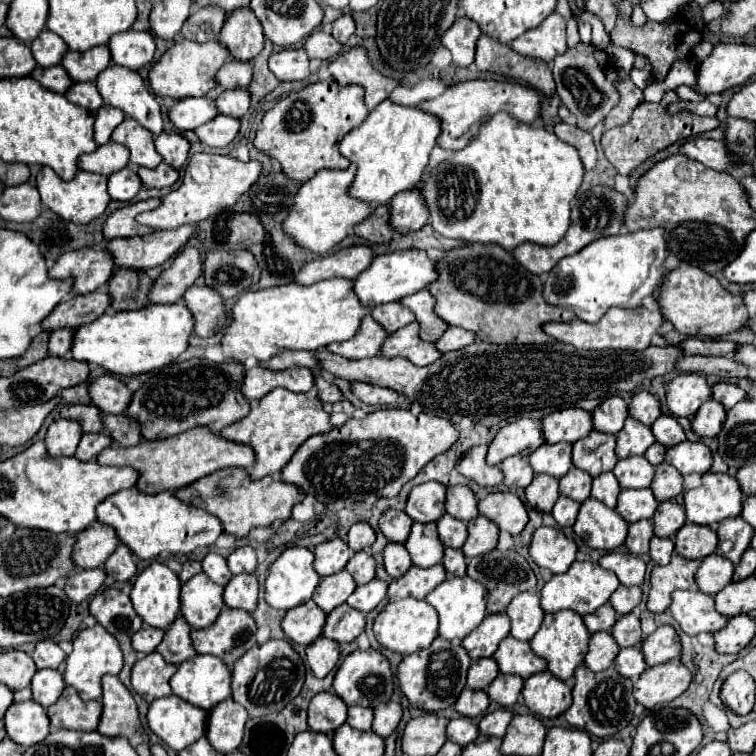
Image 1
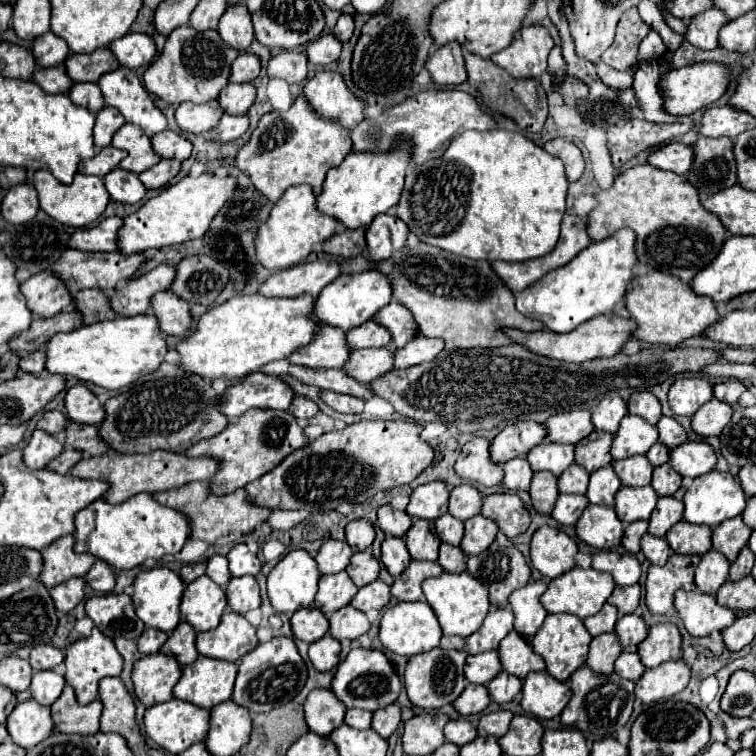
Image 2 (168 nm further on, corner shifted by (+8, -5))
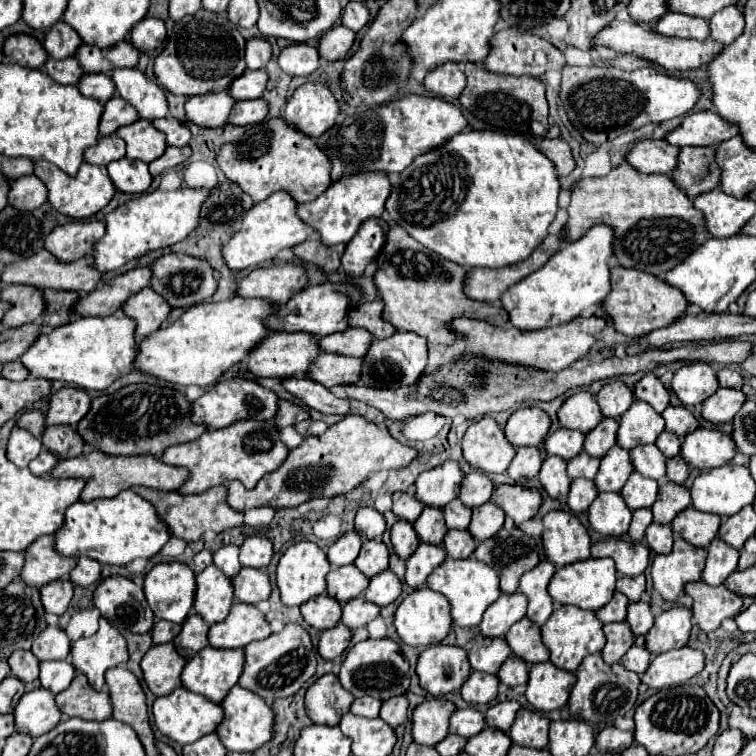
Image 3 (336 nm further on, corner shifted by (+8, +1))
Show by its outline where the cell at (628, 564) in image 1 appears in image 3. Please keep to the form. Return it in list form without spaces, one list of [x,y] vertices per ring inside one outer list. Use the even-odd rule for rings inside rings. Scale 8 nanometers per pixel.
[[[607,539],[591,547],[591,557],[611,557],[619,575],[641,575],[649,565],[649,549],[643,543]]]

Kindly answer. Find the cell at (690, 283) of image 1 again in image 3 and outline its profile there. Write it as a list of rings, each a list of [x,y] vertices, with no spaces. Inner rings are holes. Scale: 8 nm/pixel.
[[[621,265],[611,269],[611,293],[605,299],[605,311],[619,333],[631,339],[641,339],[655,329],[675,323],[687,307],[689,305],[683,301],[683,293],[679,293],[679,289],[671,289],[667,281],[637,269],[623,269]]]

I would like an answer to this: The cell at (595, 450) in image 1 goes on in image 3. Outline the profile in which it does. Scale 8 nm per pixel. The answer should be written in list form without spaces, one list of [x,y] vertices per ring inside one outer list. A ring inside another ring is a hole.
[[[603,419],[593,431],[585,435],[585,453],[601,459],[613,445],[615,445],[615,435],[617,435],[617,421],[615,419]]]

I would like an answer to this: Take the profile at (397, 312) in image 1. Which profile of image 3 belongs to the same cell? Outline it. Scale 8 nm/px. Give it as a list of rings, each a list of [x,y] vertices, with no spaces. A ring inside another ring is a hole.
[[[349,327],[347,331],[339,331],[339,333],[331,333],[331,335],[323,337],[319,341],[319,345],[323,351],[329,351],[329,353],[363,357],[363,353],[367,353],[371,341],[373,341],[373,337],[371,337],[371,333],[367,333],[367,329]]]

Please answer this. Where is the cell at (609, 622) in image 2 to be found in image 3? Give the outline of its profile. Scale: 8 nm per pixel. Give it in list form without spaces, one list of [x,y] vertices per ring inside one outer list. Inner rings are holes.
[[[615,593],[613,599],[599,611],[595,611],[595,615],[601,619],[625,619],[627,615],[627,605],[629,605],[629,599],[623,595],[623,593]]]

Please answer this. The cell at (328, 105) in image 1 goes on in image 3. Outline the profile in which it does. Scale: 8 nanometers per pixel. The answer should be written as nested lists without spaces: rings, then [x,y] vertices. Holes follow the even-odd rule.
[[[283,117],[247,127],[245,135],[237,143],[223,145],[217,163],[227,179],[249,193],[255,203],[281,189],[289,191],[297,203],[305,203],[317,199],[331,185],[331,161],[327,153],[319,149],[315,137],[299,133],[295,125],[291,125]]]

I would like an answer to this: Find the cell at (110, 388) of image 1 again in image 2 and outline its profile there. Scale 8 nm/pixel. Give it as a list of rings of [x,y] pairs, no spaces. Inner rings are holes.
[[[75,385],[65,395],[65,415],[79,425],[97,425],[103,421],[103,405],[89,389]]]

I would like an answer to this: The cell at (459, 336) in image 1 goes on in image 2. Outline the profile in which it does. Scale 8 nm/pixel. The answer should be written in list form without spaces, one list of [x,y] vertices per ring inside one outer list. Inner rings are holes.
[[[415,337],[411,339],[405,347],[401,349],[395,349],[393,353],[393,371],[395,369],[407,369],[407,367],[413,367],[413,365],[419,365],[419,363],[425,363],[425,361],[431,361],[435,359],[435,355],[443,349],[443,341],[439,339],[423,339],[423,337]]]

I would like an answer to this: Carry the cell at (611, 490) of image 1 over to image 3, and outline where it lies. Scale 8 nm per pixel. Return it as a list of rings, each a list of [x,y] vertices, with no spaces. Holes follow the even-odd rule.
[[[615,445],[601,459],[601,467],[595,477],[595,487],[597,487],[597,491],[619,493],[631,473],[633,473],[633,469],[631,469],[631,461],[629,461],[629,451]]]

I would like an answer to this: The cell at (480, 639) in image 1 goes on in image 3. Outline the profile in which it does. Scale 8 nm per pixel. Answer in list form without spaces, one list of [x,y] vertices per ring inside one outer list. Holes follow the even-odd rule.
[[[521,593],[501,595],[485,613],[479,623],[483,637],[503,637],[507,629],[525,617],[527,597]]]

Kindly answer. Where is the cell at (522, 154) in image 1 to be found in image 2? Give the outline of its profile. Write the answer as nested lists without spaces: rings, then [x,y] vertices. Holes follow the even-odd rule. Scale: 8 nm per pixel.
[[[495,129],[495,131],[463,131],[457,139],[451,141],[451,145],[447,147],[443,157],[431,159],[419,167],[409,165],[407,169],[407,177],[405,177],[405,187],[401,193],[401,199],[397,203],[397,211],[395,215],[407,223],[409,231],[413,235],[419,237],[419,229],[421,229],[421,241],[439,249],[445,249],[449,253],[455,255],[463,255],[469,259],[483,259],[483,261],[509,261],[509,263],[519,263],[519,261],[529,261],[535,257],[543,257],[547,253],[553,251],[557,239],[559,239],[559,223],[563,219],[565,213],[565,199],[567,199],[567,177],[563,175],[563,165],[559,163],[559,159],[555,159],[553,155],[547,155],[547,151],[539,145],[535,145],[533,141],[529,141],[527,137],[523,137],[521,133],[513,133],[513,131],[503,131],[503,129]]]

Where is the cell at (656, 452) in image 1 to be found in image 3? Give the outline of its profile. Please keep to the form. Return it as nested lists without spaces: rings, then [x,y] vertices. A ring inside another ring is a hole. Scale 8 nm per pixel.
[[[663,431],[663,433],[657,437],[655,445],[657,445],[657,449],[659,449],[659,451],[661,451],[665,457],[675,457],[675,455],[679,455],[681,439],[679,439],[679,437],[675,437],[673,433]]]

